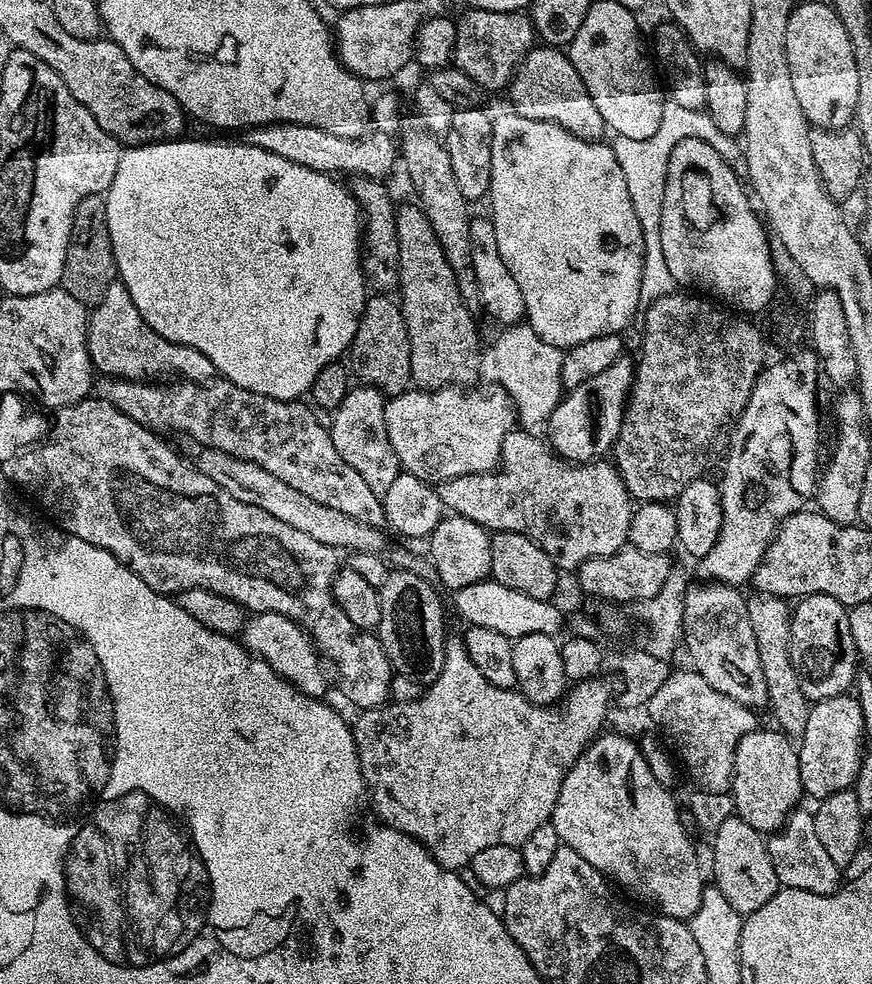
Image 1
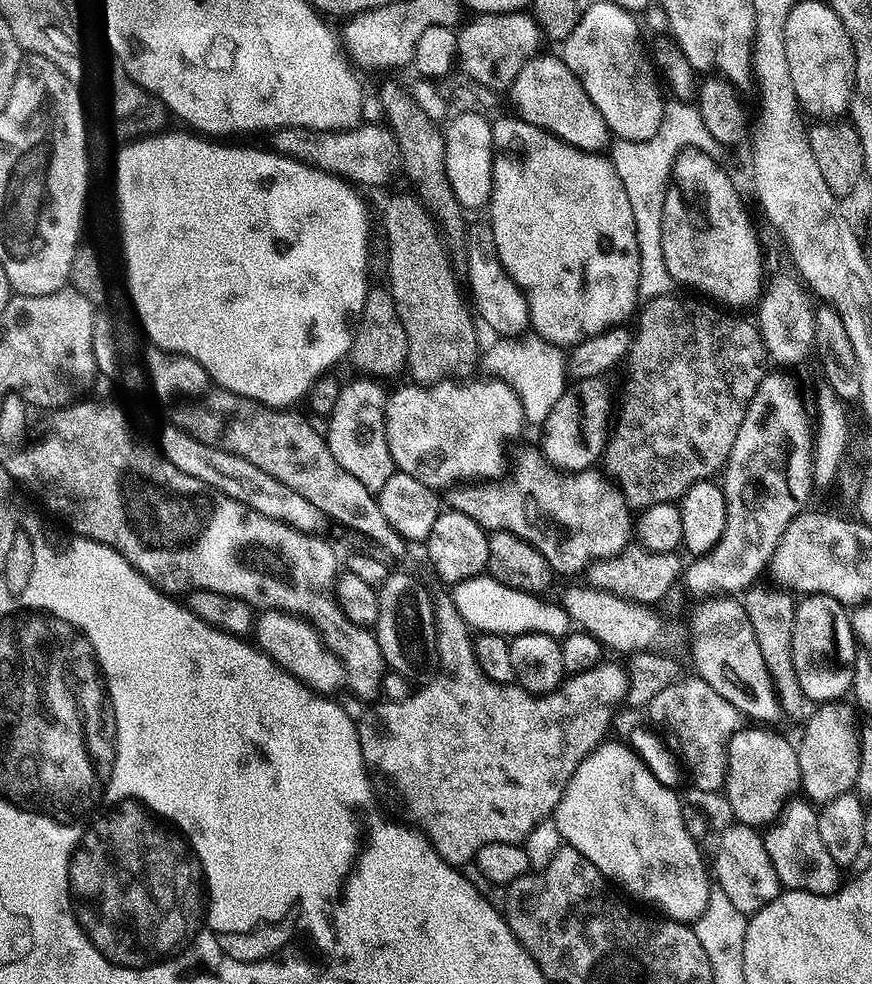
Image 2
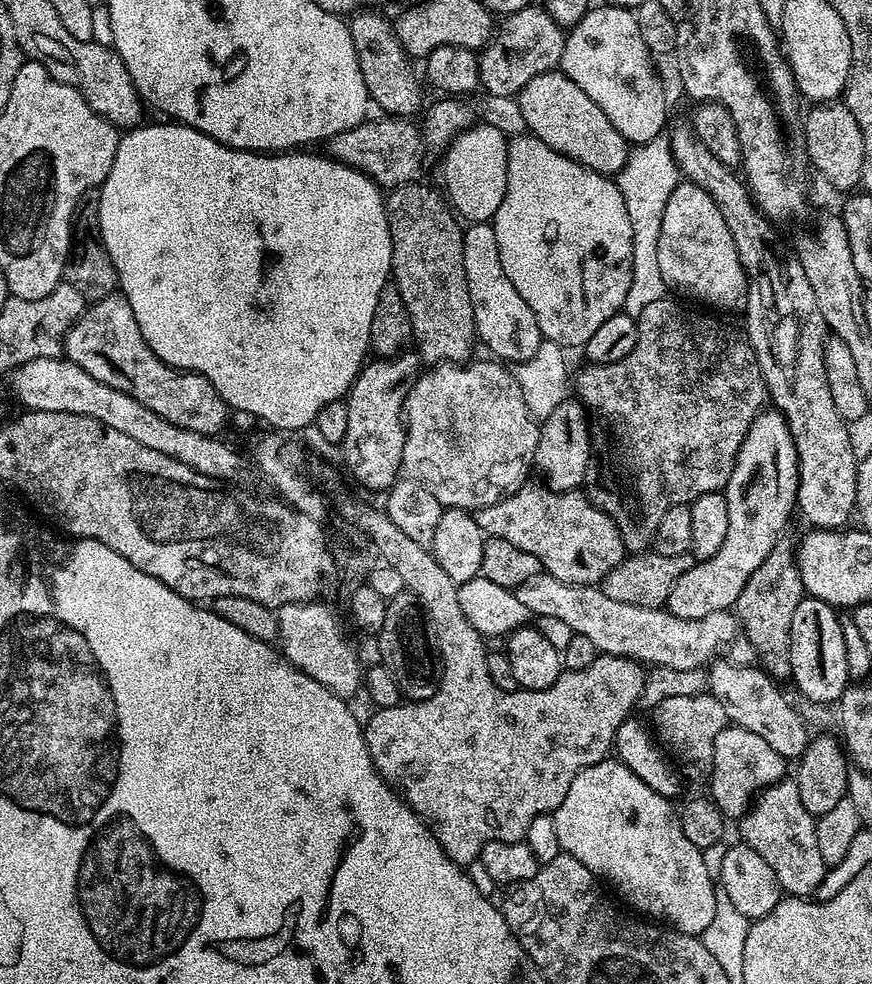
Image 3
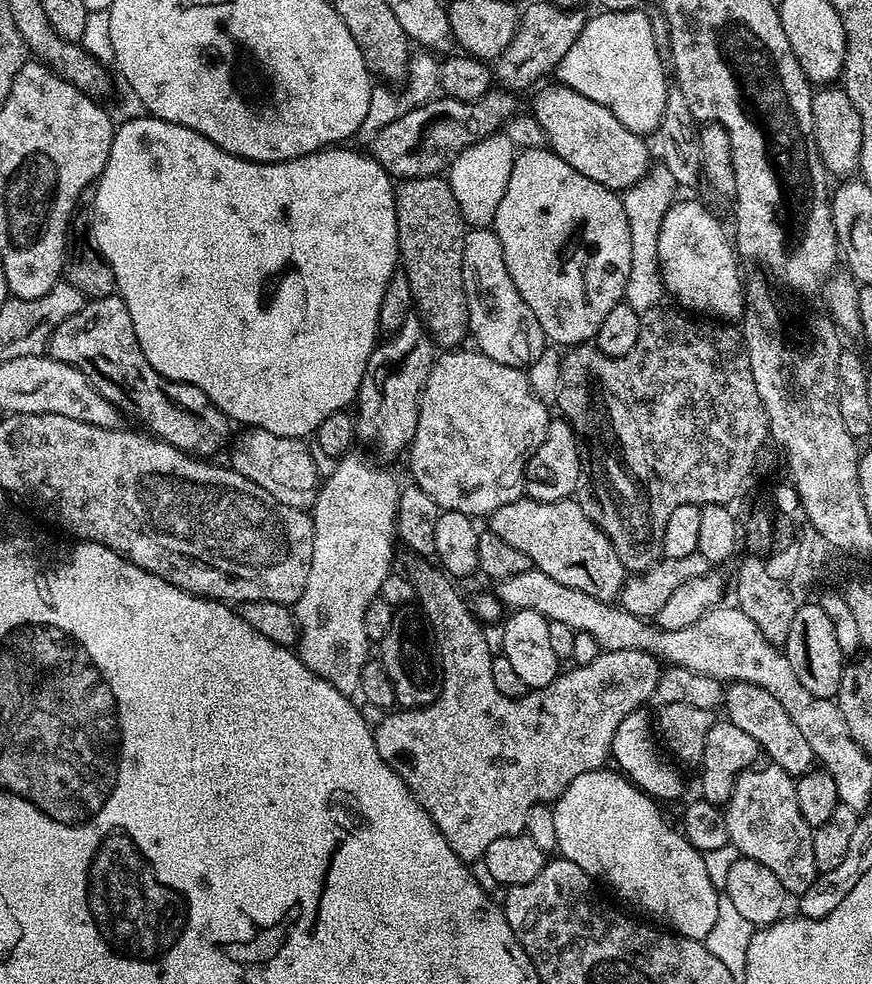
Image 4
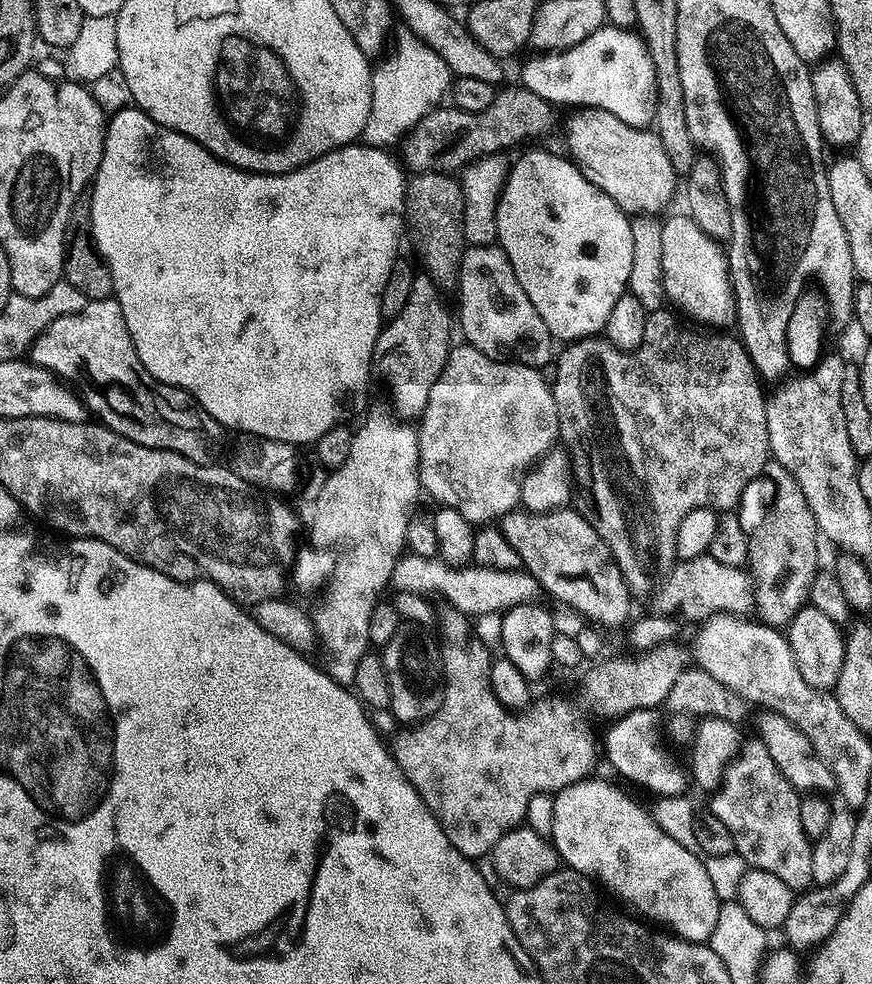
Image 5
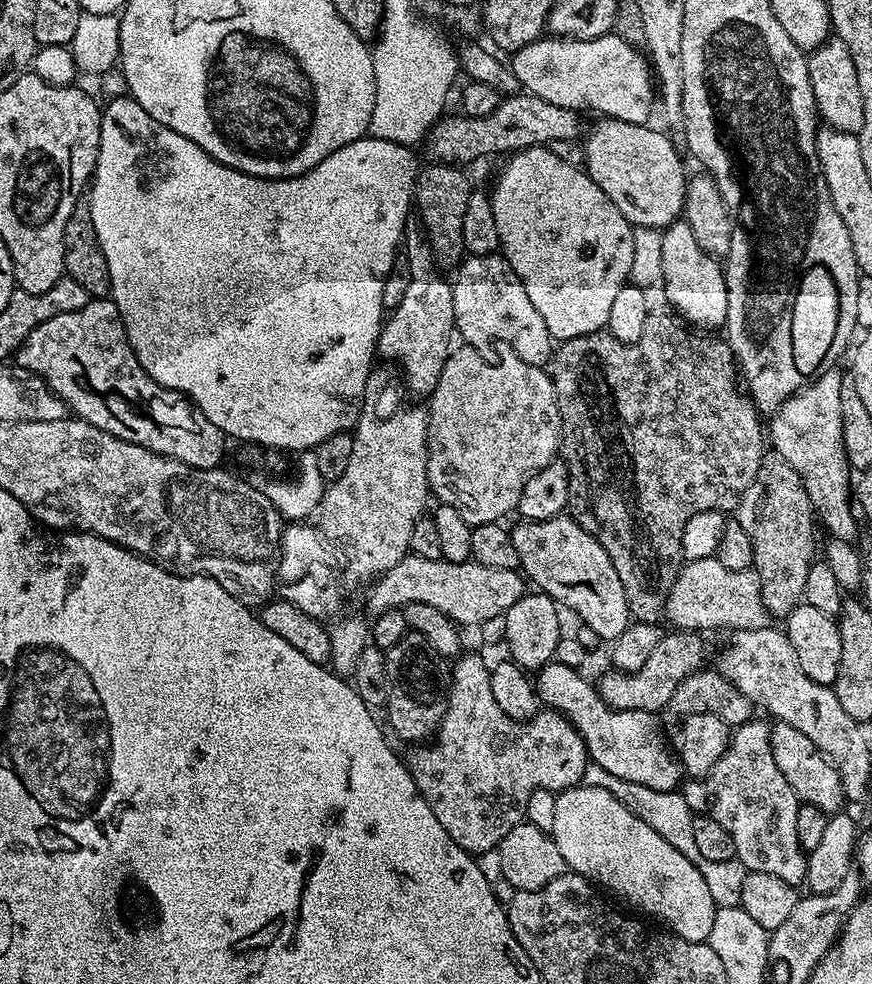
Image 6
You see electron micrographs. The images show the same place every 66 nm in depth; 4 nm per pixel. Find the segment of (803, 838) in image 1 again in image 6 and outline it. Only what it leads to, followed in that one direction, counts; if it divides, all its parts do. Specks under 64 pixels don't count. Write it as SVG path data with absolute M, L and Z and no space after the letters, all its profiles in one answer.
M753 718L745 724L739 725L731 733L728 750L718 761L710 777L708 792L703 783L692 782L689 788L683 789L686 802L696 814L709 811L708 800L712 803L710 815L715 818L730 838L734 838L736 859L745 865L748 872L774 874L774 878L782 878L782 882L793 886L800 886L808 878L808 858L802 845L798 842L798 810L801 800L797 798L795 790L782 778L782 770L778 770L778 762L774 762L774 754L770 750L770 734L772 729L767 719Z

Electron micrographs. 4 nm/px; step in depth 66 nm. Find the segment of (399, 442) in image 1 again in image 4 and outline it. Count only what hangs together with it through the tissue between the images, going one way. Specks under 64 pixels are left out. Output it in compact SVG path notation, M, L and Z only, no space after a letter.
M444 350L439 353L438 359L432 365L427 380L423 381L420 389L420 409L418 410L418 426L412 439L410 447L407 449L408 468L412 471L415 487L426 490L430 498L441 510L450 512L461 512L473 518L487 518L491 516L494 510L506 506L510 502L521 499L524 496L524 482L528 471L528 460L546 442L546 430L550 426L553 417L548 413L549 405L536 396L534 389L531 388L529 373L523 368L506 366L502 362L494 362L486 354L478 350L472 352L460 352L464 350Z

